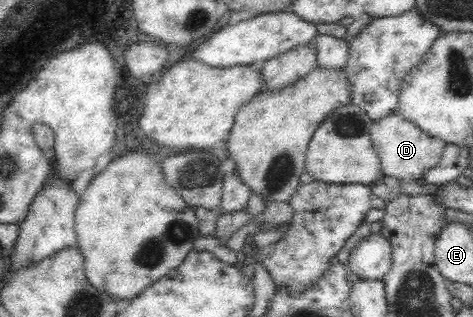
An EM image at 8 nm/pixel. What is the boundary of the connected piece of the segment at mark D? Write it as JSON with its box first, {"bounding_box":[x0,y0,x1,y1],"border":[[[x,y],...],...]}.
{"bounding_box":[370,110,446,181],"border":[[[399,110],[376,120],[371,126],[370,138],[380,159],[381,173],[401,181],[420,181],[426,171],[439,163],[446,144],[403,118]]]}

